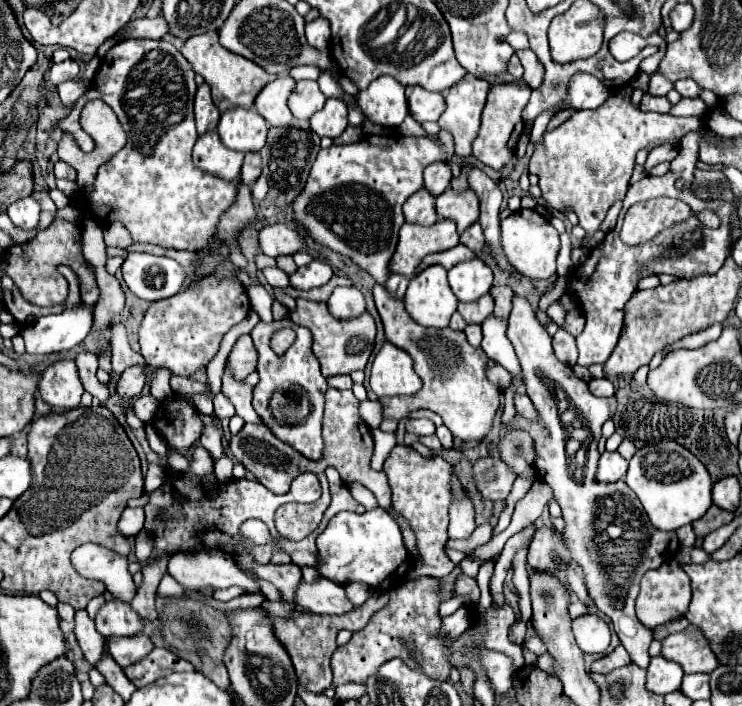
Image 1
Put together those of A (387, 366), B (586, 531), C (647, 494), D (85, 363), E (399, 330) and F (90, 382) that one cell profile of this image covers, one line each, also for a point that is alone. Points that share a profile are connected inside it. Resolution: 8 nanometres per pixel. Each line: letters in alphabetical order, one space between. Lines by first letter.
A
B
C
D F
E

